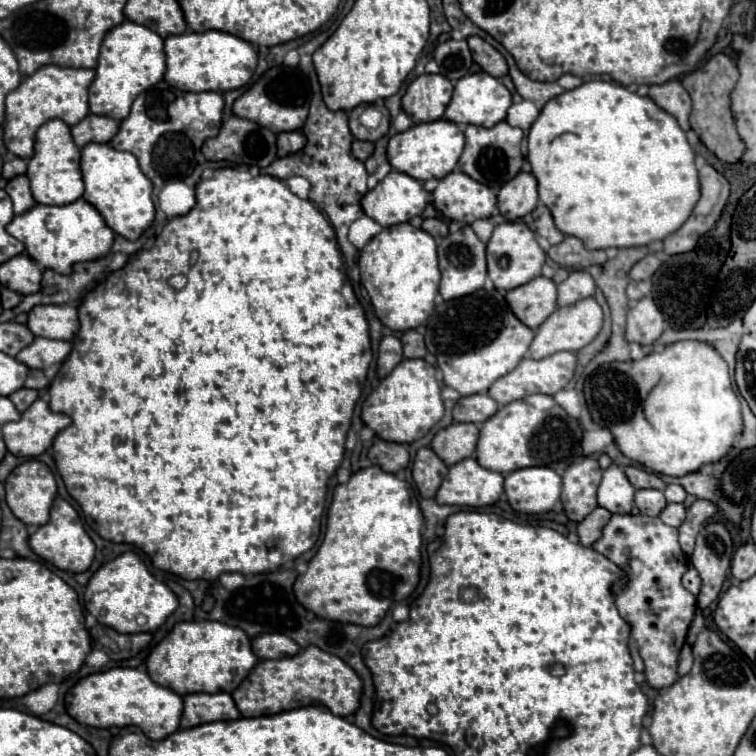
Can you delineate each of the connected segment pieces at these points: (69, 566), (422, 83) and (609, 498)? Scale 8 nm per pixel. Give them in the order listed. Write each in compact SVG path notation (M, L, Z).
M56 497L52 503L50 521L46 525L38 527L38 531L34 535L30 535L28 543L36 555L40 555L44 561L52 563L54 567L58 567L62 571L82 573L92 565L92 559L94 559L94 543L88 537L88 533L84 531L80 515L68 501L64 501L60 497Z
M418 75L402 97L402 109L414 123L436 121L452 99L452 83L444 75Z
M610 465L598 485L598 505L610 513L630 513L634 505L634 487L618 465Z

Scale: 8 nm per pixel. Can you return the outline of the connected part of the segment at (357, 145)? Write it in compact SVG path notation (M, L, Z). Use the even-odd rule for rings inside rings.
M358 139L352 141L352 155L356 159L366 161L372 155L372 151L374 151L374 143L370 143L370 141L358 141Z

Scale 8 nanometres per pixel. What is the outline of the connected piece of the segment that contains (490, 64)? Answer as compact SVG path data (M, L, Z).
M468 37L466 39L470 51L472 51L472 59L488 73L494 77L504 77L508 73L508 65L504 61L504 57L492 47L488 45L484 39L480 37Z

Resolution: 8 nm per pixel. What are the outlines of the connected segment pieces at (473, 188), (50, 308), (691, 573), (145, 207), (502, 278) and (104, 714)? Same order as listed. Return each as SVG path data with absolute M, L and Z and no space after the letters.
M452 171L442 177L432 197L434 207L442 217L466 225L476 219L488 219L496 207L496 195L462 171Z
M36 305L28 313L30 331L36 337L70 341L78 331L78 315L74 305Z
M692 563L688 565L688 571L682 575L682 585L692 593L692 595L698 595L698 587L700 587L700 575L698 571L694 571Z
M88 143L82 147L80 171L84 181L84 199L98 209L106 225L124 239L136 241L154 221L152 183L140 171L132 153L116 151L104 143Z
M506 221L494 227L494 233L486 247L486 255L488 255L488 277L492 279L498 291L510 291L514 287L528 283L530 279L536 279L546 259L544 251L536 241L534 231L526 223L516 223L516 221L514 223Z
M114 667L108 671L92 673L80 679L66 693L66 711L78 723L90 727L126 727L136 725L146 731L148 739L164 739L178 729L182 715L182 697L170 689L156 685L148 673L130 669L130 667Z

